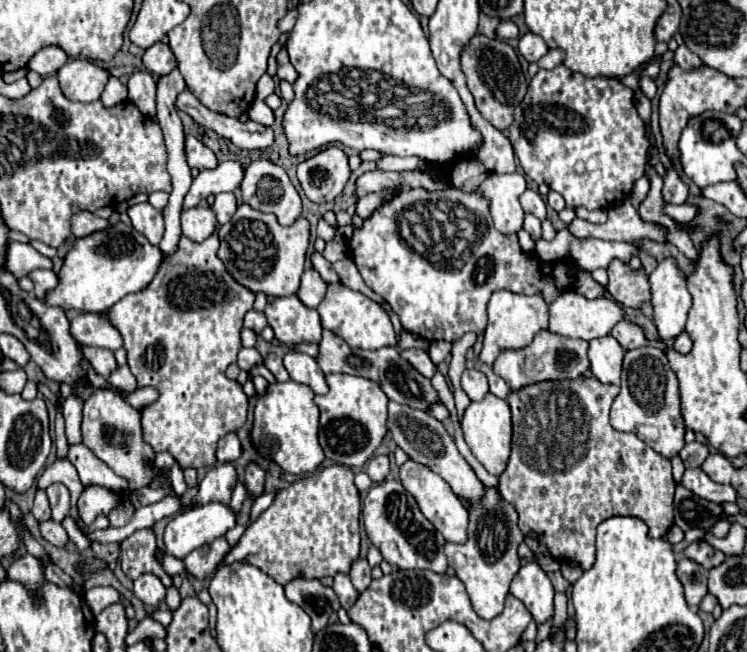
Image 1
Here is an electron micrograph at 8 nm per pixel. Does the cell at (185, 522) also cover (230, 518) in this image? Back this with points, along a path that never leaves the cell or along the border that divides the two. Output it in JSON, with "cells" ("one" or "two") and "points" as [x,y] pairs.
{"cells":"one","points":[[197,514]]}

